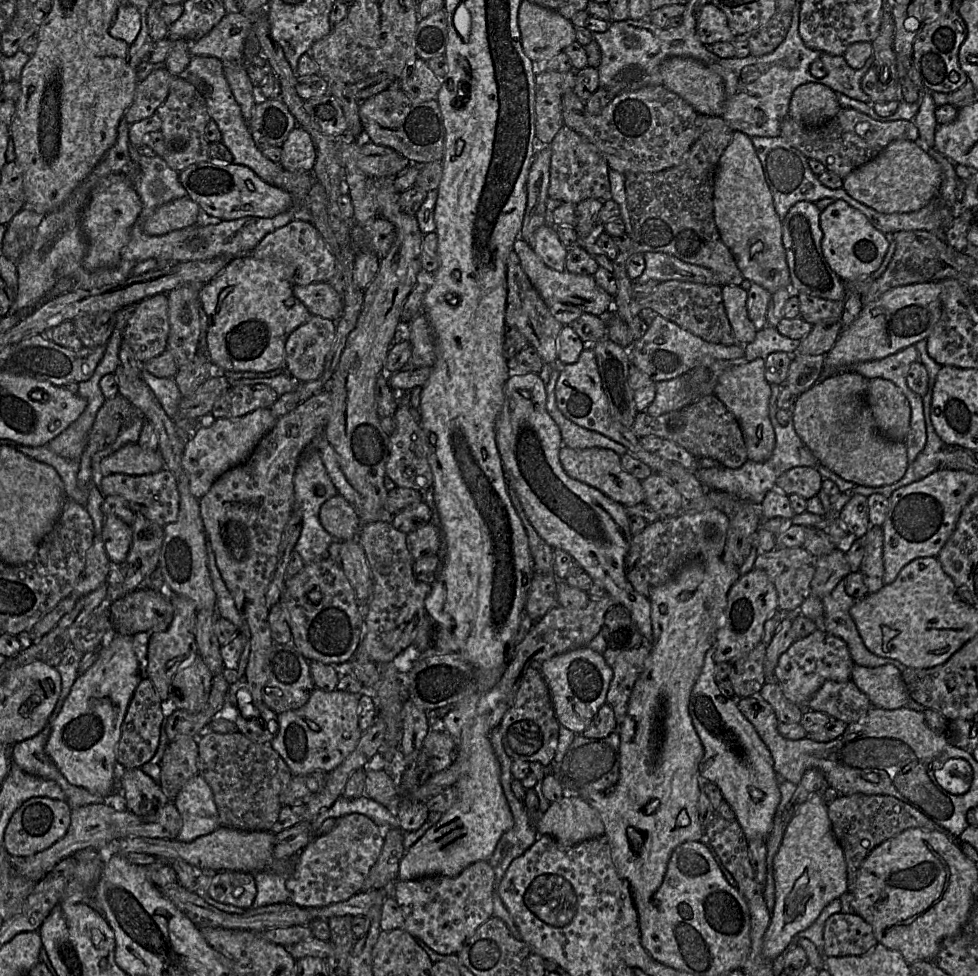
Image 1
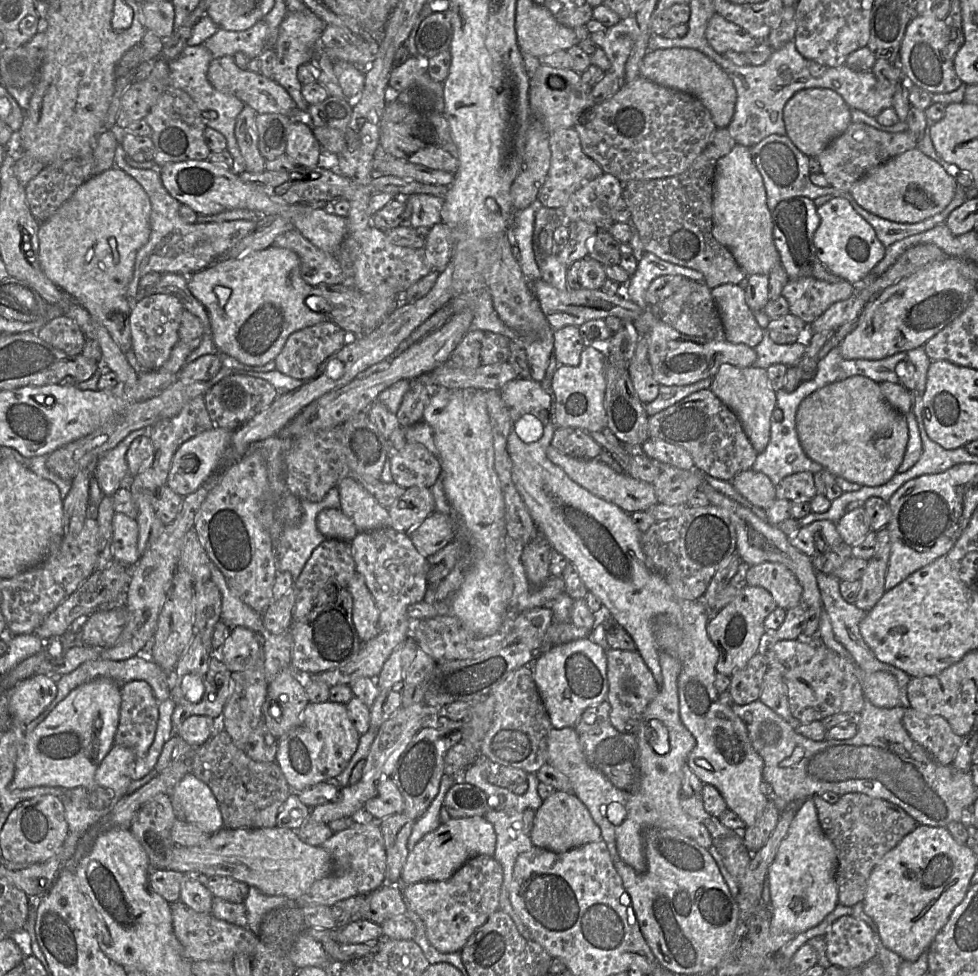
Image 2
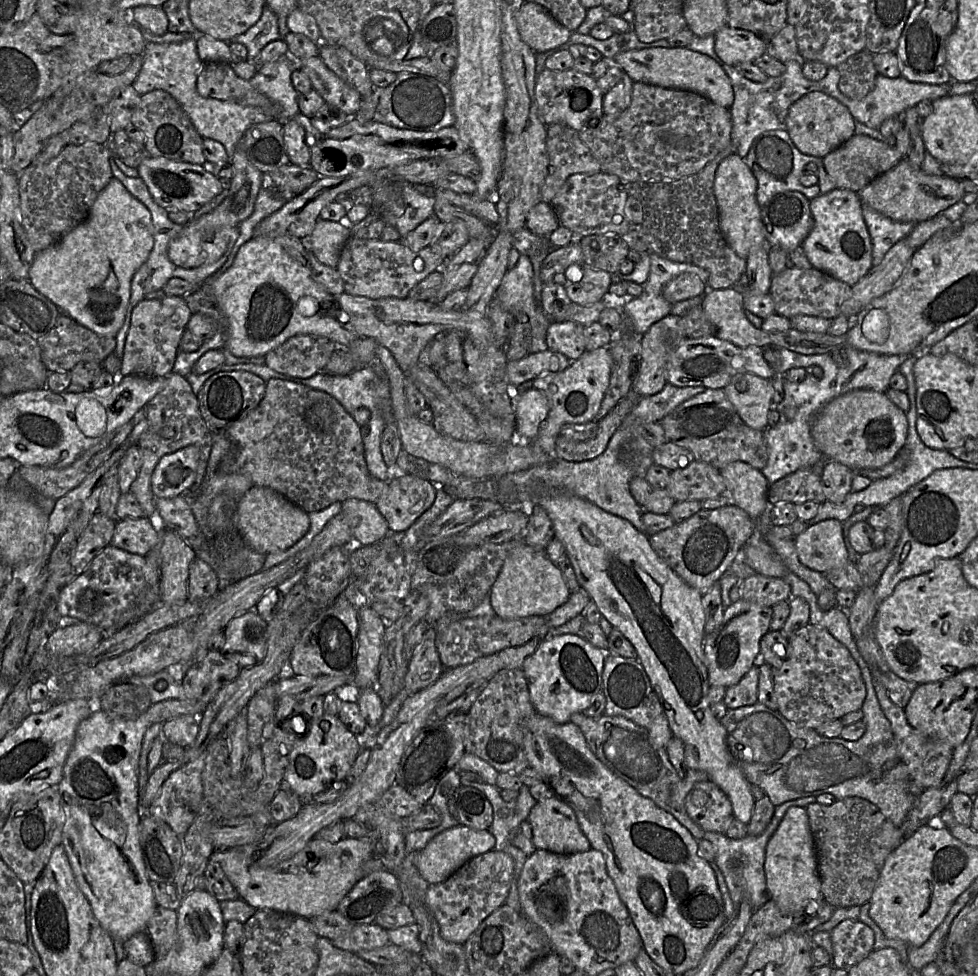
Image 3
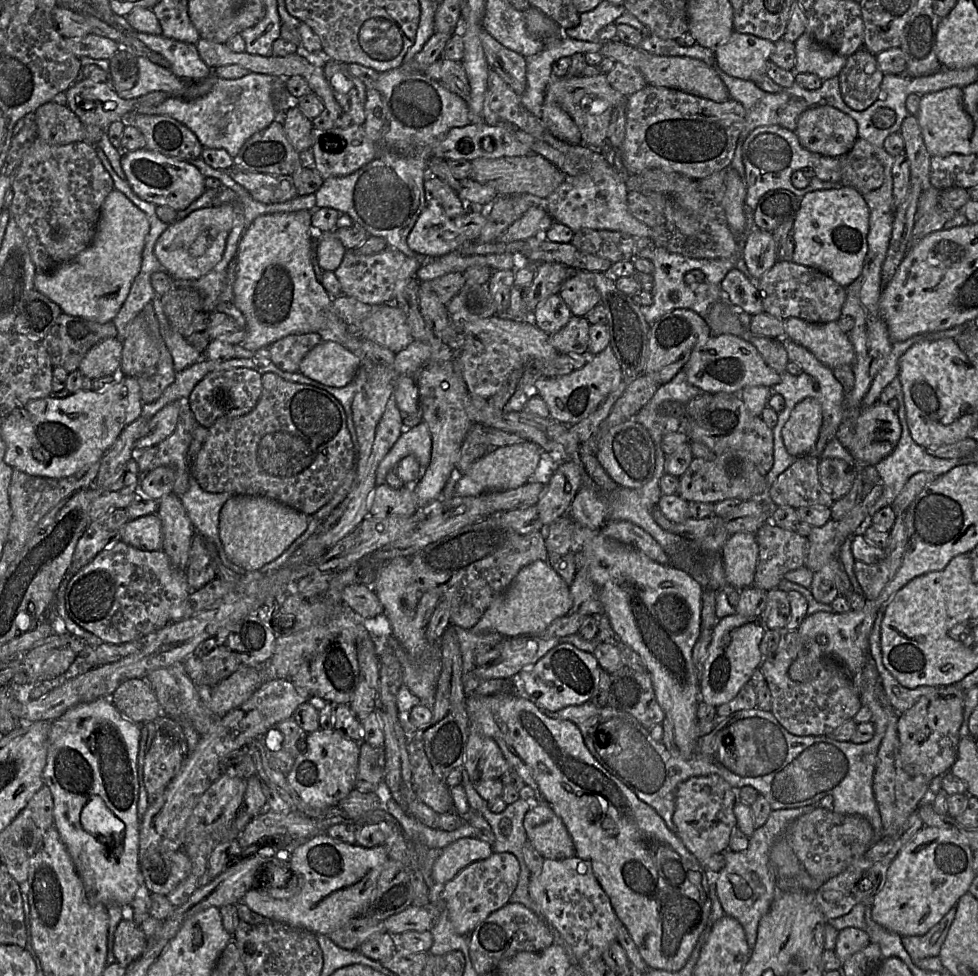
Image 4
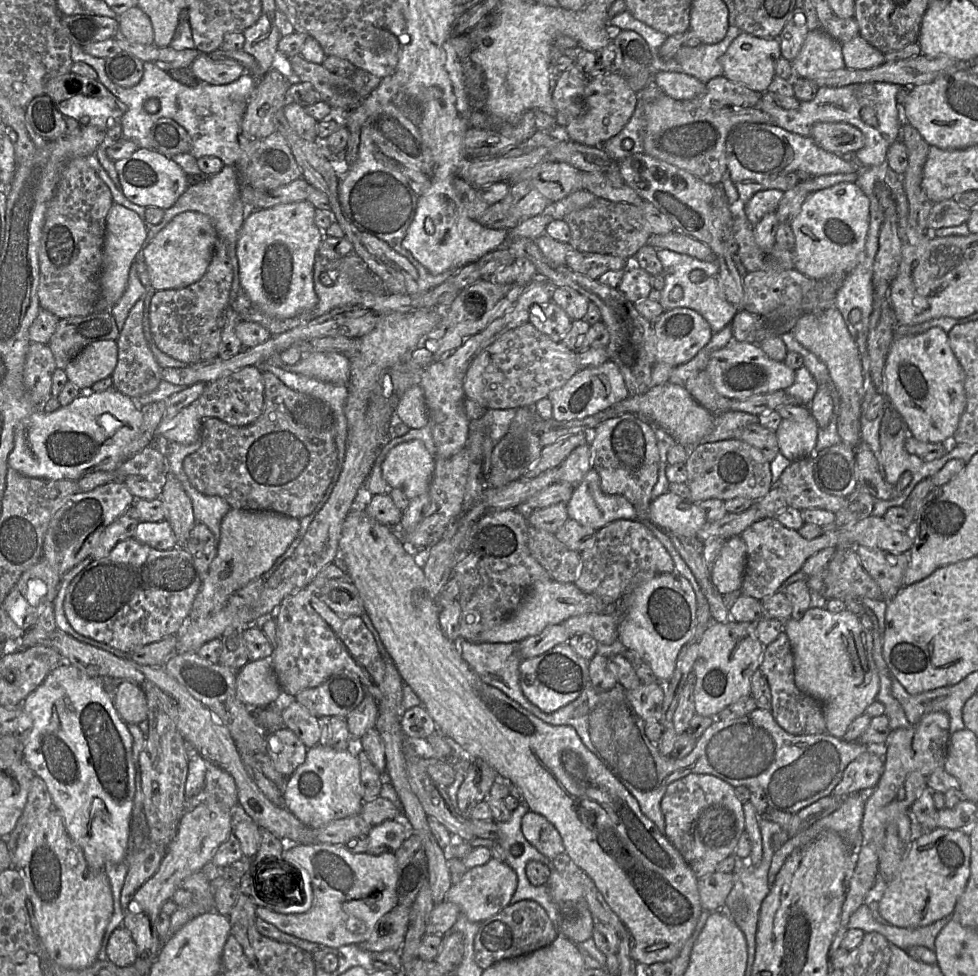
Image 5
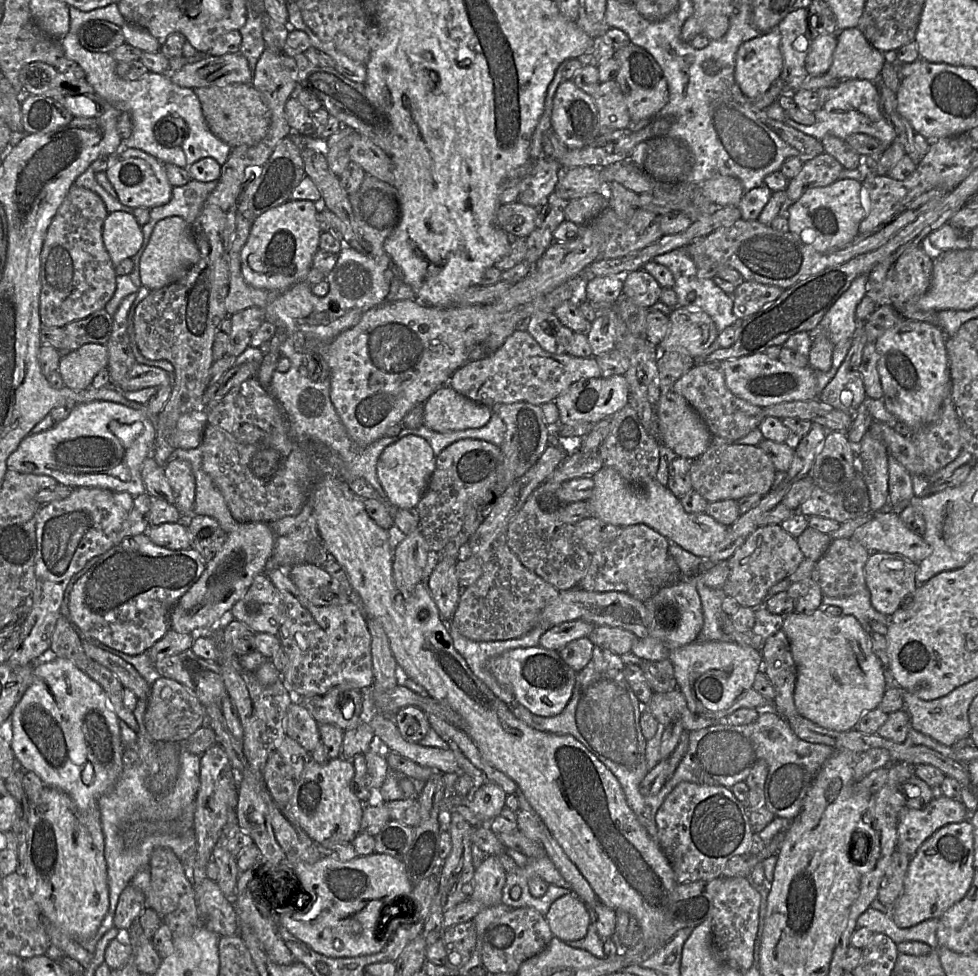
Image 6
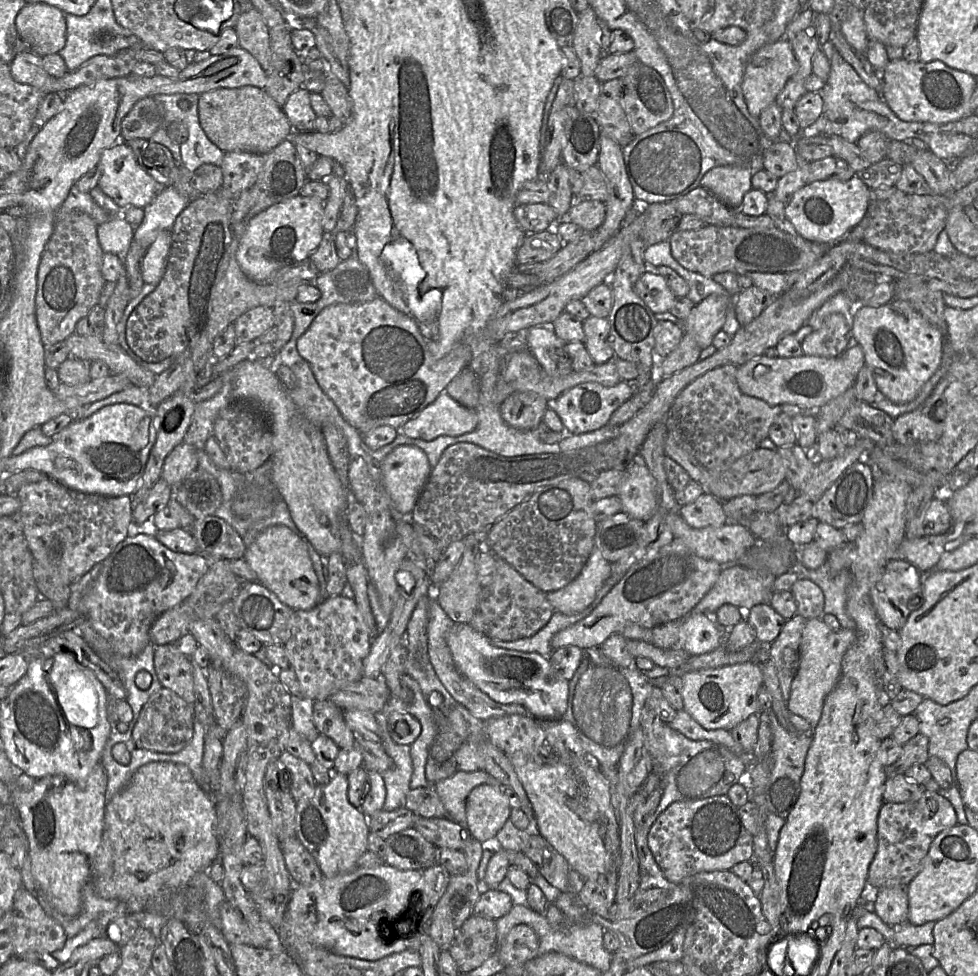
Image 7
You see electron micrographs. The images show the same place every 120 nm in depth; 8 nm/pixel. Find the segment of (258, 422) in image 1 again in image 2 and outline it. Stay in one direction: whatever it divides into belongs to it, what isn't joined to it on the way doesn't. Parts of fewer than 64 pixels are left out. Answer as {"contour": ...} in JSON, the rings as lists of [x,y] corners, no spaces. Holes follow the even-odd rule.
{"contour":[[[215,426],[184,442],[173,456],[166,485],[182,497],[195,492],[220,469],[224,460],[224,453],[230,442],[231,432]]]}

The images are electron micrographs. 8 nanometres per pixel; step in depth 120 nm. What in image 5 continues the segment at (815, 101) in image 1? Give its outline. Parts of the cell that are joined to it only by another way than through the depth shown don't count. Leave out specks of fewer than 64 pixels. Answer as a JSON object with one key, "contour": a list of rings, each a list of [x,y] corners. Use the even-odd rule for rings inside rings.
{"contour":[[[818,122],[811,138],[822,149],[837,155],[854,155],[865,144],[862,132],[845,122]]]}

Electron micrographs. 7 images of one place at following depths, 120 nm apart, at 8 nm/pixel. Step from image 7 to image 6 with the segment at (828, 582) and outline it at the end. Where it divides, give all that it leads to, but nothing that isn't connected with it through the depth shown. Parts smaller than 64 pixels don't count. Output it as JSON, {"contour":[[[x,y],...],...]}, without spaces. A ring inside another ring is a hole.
{"contour":[[[867,587],[843,598],[833,598],[822,594],[821,608],[826,610],[826,607],[831,605],[841,608],[843,615],[854,616],[868,633],[871,621],[878,621],[887,626],[890,624],[891,616],[886,616],[873,607]]]}

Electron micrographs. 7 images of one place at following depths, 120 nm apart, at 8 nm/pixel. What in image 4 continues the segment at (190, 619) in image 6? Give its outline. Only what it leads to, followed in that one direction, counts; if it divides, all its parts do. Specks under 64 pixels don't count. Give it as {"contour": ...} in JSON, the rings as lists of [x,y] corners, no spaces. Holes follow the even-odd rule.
{"contour":[[[234,495],[219,517],[219,538],[227,558],[246,572],[258,571],[282,555],[307,529],[310,516],[263,496]]]}

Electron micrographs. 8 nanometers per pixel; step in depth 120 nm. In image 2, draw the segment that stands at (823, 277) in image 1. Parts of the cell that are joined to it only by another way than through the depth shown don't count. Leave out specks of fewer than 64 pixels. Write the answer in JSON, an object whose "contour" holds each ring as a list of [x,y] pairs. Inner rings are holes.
{"contour":[[[804,196],[783,200],[771,211],[771,216],[774,244],[789,280],[812,276],[813,266],[819,261],[813,236],[820,219],[814,201]]]}

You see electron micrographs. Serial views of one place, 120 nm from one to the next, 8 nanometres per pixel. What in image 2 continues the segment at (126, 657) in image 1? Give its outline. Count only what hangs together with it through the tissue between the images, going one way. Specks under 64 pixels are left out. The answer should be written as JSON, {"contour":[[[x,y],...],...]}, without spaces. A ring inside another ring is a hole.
{"contour":[[[99,677],[72,690],[31,732],[18,748],[10,789],[36,786],[70,790],[91,785],[104,757],[114,745],[119,723],[121,685]]]}

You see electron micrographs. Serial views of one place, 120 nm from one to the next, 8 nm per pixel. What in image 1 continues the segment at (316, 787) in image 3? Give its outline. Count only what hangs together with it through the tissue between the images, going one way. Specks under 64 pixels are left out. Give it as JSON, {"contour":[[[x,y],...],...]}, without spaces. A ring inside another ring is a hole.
{"contour":[[[314,688],[304,706],[277,714],[279,730],[270,745],[283,758],[293,775],[331,772],[354,751],[362,736],[359,697],[337,689],[325,692]]]}

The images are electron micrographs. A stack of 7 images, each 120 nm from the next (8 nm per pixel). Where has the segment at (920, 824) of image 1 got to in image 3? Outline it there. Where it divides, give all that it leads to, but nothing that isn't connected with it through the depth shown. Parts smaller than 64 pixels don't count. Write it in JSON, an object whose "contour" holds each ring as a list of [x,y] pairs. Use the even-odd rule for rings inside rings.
{"contour":[[[859,797],[836,800],[832,805],[816,801],[806,810],[824,901],[835,909],[869,903],[887,857],[903,841],[900,828],[887,819],[875,804]]]}

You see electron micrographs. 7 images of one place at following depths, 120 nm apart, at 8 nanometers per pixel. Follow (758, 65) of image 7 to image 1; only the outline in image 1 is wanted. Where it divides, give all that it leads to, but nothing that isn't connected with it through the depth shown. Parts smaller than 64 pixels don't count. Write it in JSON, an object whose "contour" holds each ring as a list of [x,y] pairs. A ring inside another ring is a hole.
{"contour":[[[711,3],[706,4],[697,20],[696,32],[704,45],[716,42],[733,42],[736,36],[729,27],[725,13]]]}

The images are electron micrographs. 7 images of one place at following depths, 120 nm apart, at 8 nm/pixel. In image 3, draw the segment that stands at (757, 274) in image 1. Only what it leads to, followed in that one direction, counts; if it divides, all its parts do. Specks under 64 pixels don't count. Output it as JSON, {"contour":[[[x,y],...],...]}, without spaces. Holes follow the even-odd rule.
{"contour":[[[732,153],[720,162],[714,179],[719,228],[727,244],[743,259],[746,259],[754,248],[768,247],[761,221],[761,206],[756,200],[756,190],[757,180],[744,158]]]}

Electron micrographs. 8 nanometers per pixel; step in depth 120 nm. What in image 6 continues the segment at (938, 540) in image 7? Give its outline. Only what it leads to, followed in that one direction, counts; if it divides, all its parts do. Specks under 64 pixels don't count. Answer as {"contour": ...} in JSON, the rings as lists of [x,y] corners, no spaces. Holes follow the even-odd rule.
{"contour":[[[871,512],[873,517],[851,536],[870,552],[903,555],[920,563],[931,554],[922,536],[914,534],[897,512]]]}

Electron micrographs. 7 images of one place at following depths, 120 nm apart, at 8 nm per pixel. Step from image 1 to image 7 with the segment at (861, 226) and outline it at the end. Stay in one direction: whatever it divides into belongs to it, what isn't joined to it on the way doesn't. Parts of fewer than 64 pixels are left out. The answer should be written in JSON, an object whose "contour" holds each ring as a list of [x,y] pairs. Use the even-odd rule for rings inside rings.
{"contour":[[[855,175],[847,181],[828,179],[812,182],[794,193],[785,206],[785,217],[794,232],[802,238],[821,244],[838,244],[865,216],[869,191]]]}

